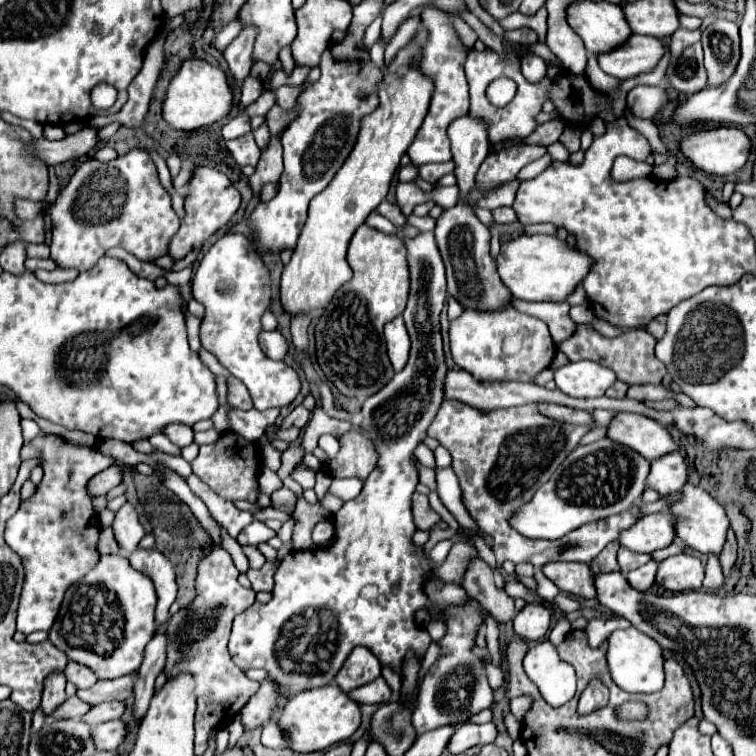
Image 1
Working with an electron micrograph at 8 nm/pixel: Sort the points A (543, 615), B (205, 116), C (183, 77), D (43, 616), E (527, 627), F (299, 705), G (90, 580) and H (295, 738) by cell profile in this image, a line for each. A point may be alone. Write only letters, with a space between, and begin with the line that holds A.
A E
B C
D
F H
G

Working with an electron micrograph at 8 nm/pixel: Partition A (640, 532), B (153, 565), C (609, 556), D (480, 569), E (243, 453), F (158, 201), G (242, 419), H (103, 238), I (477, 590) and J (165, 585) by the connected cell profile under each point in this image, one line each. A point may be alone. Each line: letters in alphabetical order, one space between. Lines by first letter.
A
B J
C
D I
E
F H
G

